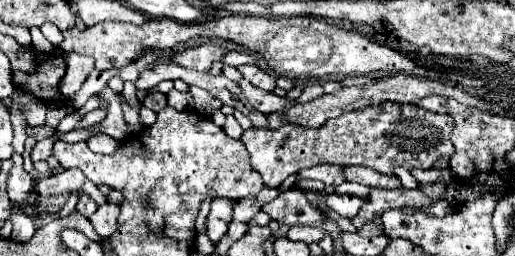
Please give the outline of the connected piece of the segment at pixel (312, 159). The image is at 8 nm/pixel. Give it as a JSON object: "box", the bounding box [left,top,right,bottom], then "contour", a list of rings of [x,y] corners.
{"box":[241,102,454,188],"contour":[[[384,102],[384,104],[370,104],[368,108],[356,110],[356,112],[344,112],[344,116],[332,118],[328,120],[324,126],[320,128],[304,128],[300,124],[286,124],[278,130],[259,129],[252,127],[241,136],[241,141],[250,152],[250,164],[252,168],[262,176],[264,184],[268,188],[278,188],[284,178],[288,178],[290,174],[296,174],[304,168],[312,168],[318,164],[352,164],[352,166],[370,166],[380,174],[394,174],[394,170],[406,168],[406,170],[428,170],[434,168],[434,164],[438,160],[450,158],[454,152],[454,144],[450,140],[454,122],[448,114],[436,114],[436,112],[428,112],[416,104],[392,104],[392,102]]]}

